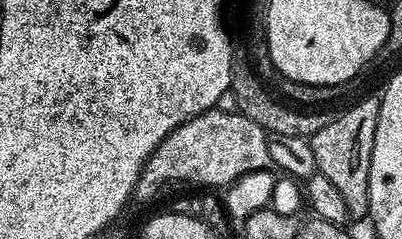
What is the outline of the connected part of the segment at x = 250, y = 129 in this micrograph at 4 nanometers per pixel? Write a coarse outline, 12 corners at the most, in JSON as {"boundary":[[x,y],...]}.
{"boundary":[[212,108],[157,145],[137,181],[228,187],[269,169],[265,129]]}

